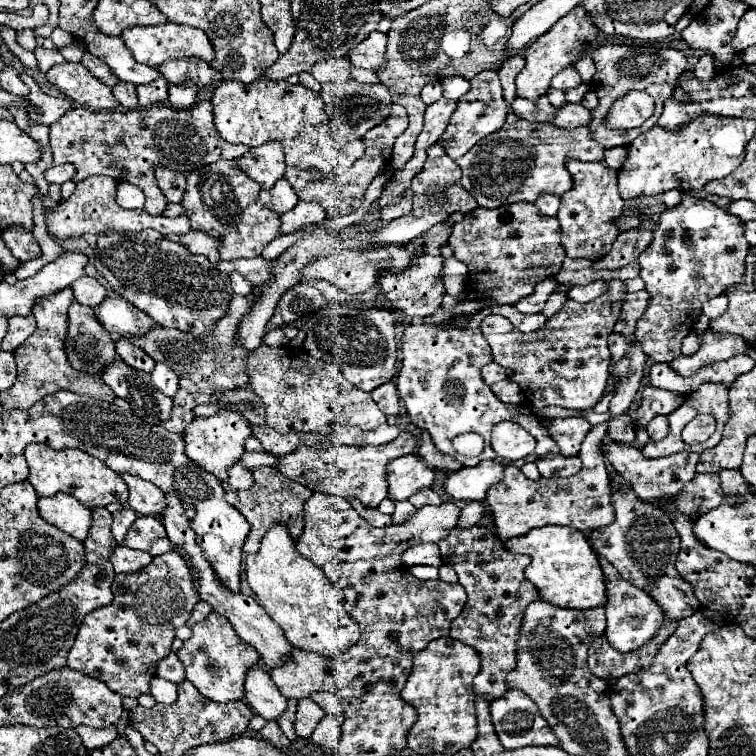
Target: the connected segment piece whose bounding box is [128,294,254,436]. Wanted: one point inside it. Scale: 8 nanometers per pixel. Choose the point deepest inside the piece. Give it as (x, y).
(205, 366)

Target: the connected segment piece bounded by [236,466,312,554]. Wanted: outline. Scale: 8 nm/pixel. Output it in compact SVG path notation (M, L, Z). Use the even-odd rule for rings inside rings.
M268 466L255 468L252 470L252 473L254 475L254 485L252 488L250 490L236 492L236 496L238 496L236 508L244 514L244 518L252 526L252 530L250 530L250 534L248 534L244 546L242 546L242 552L244 554L256 554L258 548L260 548L262 536L274 524L286 524L292 540L296 542L298 536L300 536L300 532L302 532L302 528L304 528L304 512L302 512L302 506L312 496L312 492Z

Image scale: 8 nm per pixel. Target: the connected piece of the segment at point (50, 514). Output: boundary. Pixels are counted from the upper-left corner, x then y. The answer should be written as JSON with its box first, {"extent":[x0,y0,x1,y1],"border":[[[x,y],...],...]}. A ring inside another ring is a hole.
{"extent":[38,494,90,540],"border":[[[54,494],[50,498],[40,498],[38,500],[38,512],[40,516],[60,528],[62,532],[70,534],[76,540],[84,540],[90,530],[90,510],[82,506],[74,496],[70,494]]]}

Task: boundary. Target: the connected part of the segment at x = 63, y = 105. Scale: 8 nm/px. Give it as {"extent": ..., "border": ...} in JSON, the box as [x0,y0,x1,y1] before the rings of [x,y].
{"extent":[18,68,70,126],"border":[[[18,68],[18,76],[30,88],[30,94],[28,94],[28,102],[30,102],[28,120],[30,120],[30,124],[46,124],[46,126],[50,126],[52,122],[60,120],[64,112],[70,110],[70,100],[54,98],[54,96],[44,94],[40,90],[40,86],[26,74],[24,68]]]}

